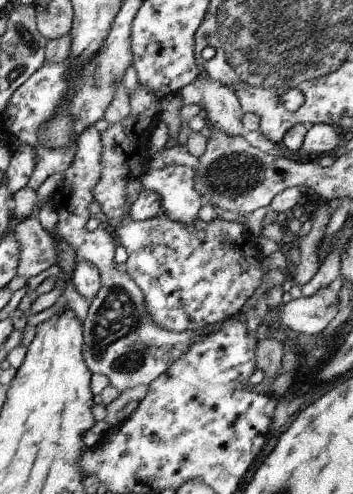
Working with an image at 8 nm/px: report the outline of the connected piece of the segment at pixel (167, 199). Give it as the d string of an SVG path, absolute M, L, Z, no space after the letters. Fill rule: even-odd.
M171 165L161 170L149 169L142 177L142 189L155 191L161 199L161 212L174 221L190 225L198 219L198 211L202 207L202 196L198 193L194 183L194 170L188 166Z

